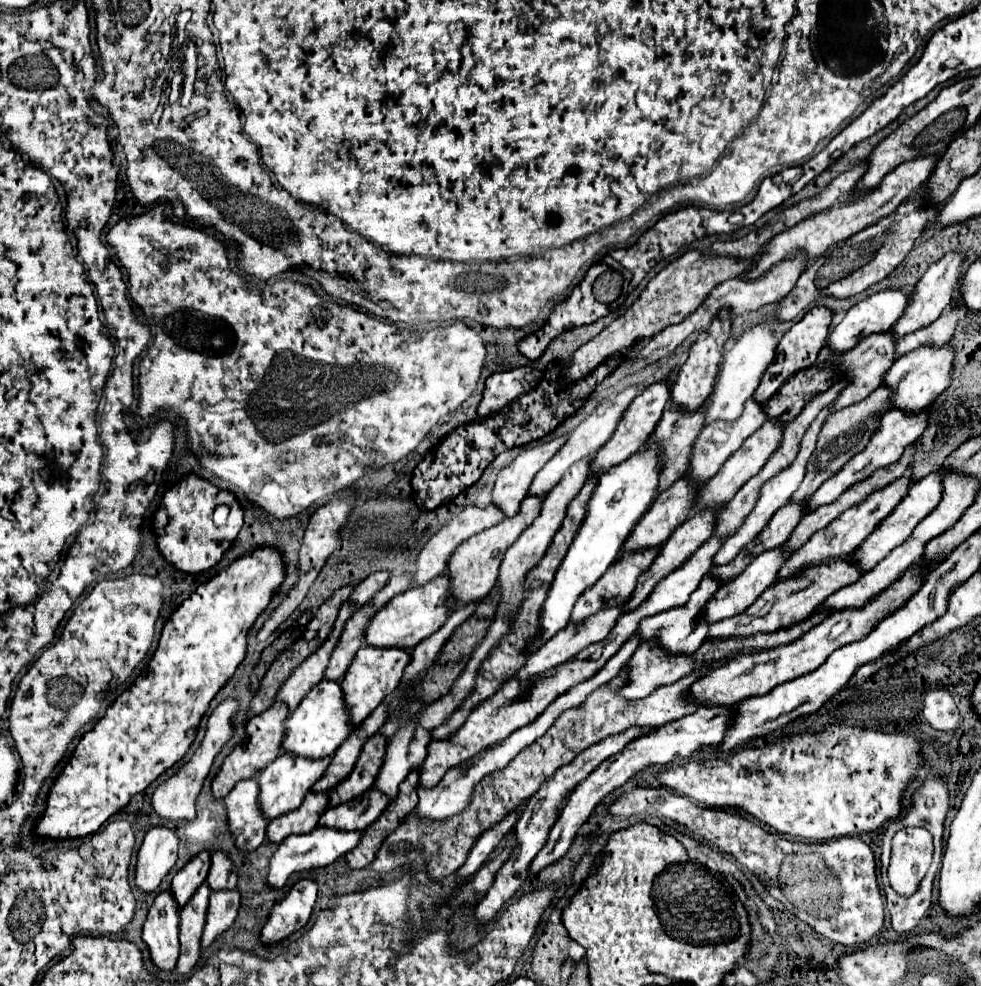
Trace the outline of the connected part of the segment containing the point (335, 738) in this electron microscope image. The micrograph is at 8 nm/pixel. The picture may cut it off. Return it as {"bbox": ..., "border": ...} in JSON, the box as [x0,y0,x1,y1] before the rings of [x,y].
{"bbox":[283,678,353,758],"border":[[[323,678],[297,706],[295,712],[289,714],[285,720],[285,738],[283,738],[283,750],[293,752],[305,758],[323,758],[331,756],[353,732],[353,722],[345,704],[343,688],[337,680]]]}

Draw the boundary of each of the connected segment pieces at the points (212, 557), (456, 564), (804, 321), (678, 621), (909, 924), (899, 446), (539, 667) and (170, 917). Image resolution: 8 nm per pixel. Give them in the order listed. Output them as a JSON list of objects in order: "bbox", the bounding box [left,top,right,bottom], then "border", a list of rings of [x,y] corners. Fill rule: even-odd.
[{"bbox":[153,474,243,574],"border":[[[189,474],[183,480],[179,480],[165,496],[161,506],[155,512],[153,528],[157,532],[157,546],[161,554],[167,558],[171,566],[177,570],[195,574],[205,572],[213,568],[223,552],[231,546],[231,542],[237,538],[241,526],[243,526],[243,506],[241,502],[227,490],[219,490],[211,482]],[[219,504],[229,506],[229,522],[223,528],[217,528],[213,524],[213,512]]]},{"bbox":[449,496,545,604],"border":[[[527,496],[521,502],[521,510],[517,512],[517,516],[513,518],[505,518],[503,522],[499,522],[497,526],[465,540],[451,556],[449,560],[449,574],[451,574],[451,594],[457,598],[457,604],[467,604],[471,600],[481,600],[485,598],[491,588],[497,582],[499,576],[499,564],[509,548],[509,544],[513,544],[517,540],[517,536],[521,536],[521,532],[525,528],[529,528],[529,524],[533,524],[533,520],[539,516],[541,504],[543,504],[545,496]]]},{"bbox":[753,306,833,402],"border":[[[817,306],[811,312],[807,312],[797,324],[793,324],[793,328],[783,336],[783,340],[777,346],[777,360],[767,368],[757,392],[753,394],[753,398],[757,402],[767,402],[769,398],[775,396],[775,392],[783,386],[783,382],[787,378],[791,378],[795,372],[805,370],[817,362],[821,348],[827,346],[827,334],[829,334],[831,320],[833,320],[833,310],[829,310],[825,306]]]},{"bbox":[639,574,723,654],"border":[[[705,574],[699,588],[691,594],[687,604],[669,608],[665,612],[645,618],[639,626],[639,634],[643,636],[643,640],[657,640],[669,654],[693,654],[709,632],[709,624],[705,624],[705,620],[701,620],[701,604],[705,604],[705,600],[709,600],[709,596],[713,596],[713,592],[717,592],[717,588],[721,588],[721,584],[723,584],[721,578]]]},{"bbox":[885,882,931,934],"border":[[[885,882],[885,898],[887,898],[893,930],[897,934],[911,934],[913,928],[919,924],[919,920],[925,916],[925,912],[931,906],[931,888],[919,888],[919,892],[915,892],[913,896],[901,898]]]},{"bbox":[807,408,929,512],"border":[[[893,408],[891,412],[887,412],[883,418],[881,418],[881,428],[873,434],[871,442],[867,444],[867,448],[863,452],[859,452],[857,456],[853,456],[853,460],[849,460],[849,464],[845,464],[845,468],[841,468],[841,472],[837,472],[833,478],[829,478],[809,500],[809,510],[807,512],[813,512],[815,508],[819,508],[821,504],[829,504],[833,500],[839,498],[841,492],[845,492],[845,488],[853,486],[855,482],[859,480],[865,480],[867,476],[871,476],[877,468],[885,468],[893,462],[897,462],[903,454],[903,450],[915,442],[923,430],[929,426],[929,408],[925,408],[925,412],[919,412],[917,416],[905,416],[905,412]]]},{"bbox":[517,604,623,684],"border":[[[617,604],[617,608],[605,608],[605,612],[597,612],[593,616],[587,616],[581,624],[569,624],[569,628],[565,628],[565,632],[557,632],[557,636],[553,636],[553,640],[549,640],[549,644],[545,644],[545,648],[539,648],[529,660],[527,664],[519,670],[517,678],[521,680],[521,684],[527,684],[531,676],[541,674],[553,666],[565,664],[569,658],[573,658],[577,652],[581,652],[583,648],[587,648],[589,644],[601,642],[607,638],[607,634],[611,632],[611,628],[615,626],[617,618],[623,614],[623,604]]]},{"bbox":[143,890,179,970],"border":[[[171,890],[157,894],[143,926],[143,940],[151,950],[155,966],[173,970],[179,958],[179,904]]]}]

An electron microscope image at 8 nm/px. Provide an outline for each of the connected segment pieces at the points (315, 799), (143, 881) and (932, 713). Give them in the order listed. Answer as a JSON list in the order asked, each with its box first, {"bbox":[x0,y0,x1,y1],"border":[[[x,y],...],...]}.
[{"bbox":[267,792,329,842],"border":[[[309,792],[299,808],[275,818],[267,828],[267,838],[271,842],[281,842],[291,834],[307,834],[311,832],[321,812],[329,808],[329,792]]]},{"bbox":[135,826,179,892],"border":[[[155,826],[145,834],[143,846],[137,854],[137,872],[135,884],[145,890],[153,892],[161,880],[169,874],[169,870],[177,862],[177,848],[179,838],[173,830],[165,826]]]},{"bbox":[922,690,959,730],"border":[[[931,690],[926,694],[922,714],[935,730],[955,730],[959,722],[959,708],[947,690]]]}]

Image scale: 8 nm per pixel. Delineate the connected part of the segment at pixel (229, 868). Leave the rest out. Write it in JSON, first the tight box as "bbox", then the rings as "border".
{"bbox":[207,850,237,890],"border":[[[223,850],[211,854],[211,870],[207,882],[211,890],[231,890],[237,886],[237,868]]]}

